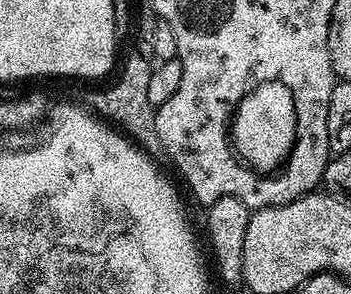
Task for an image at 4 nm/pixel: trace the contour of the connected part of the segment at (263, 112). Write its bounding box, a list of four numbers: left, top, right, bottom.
[224,77,298,179]

